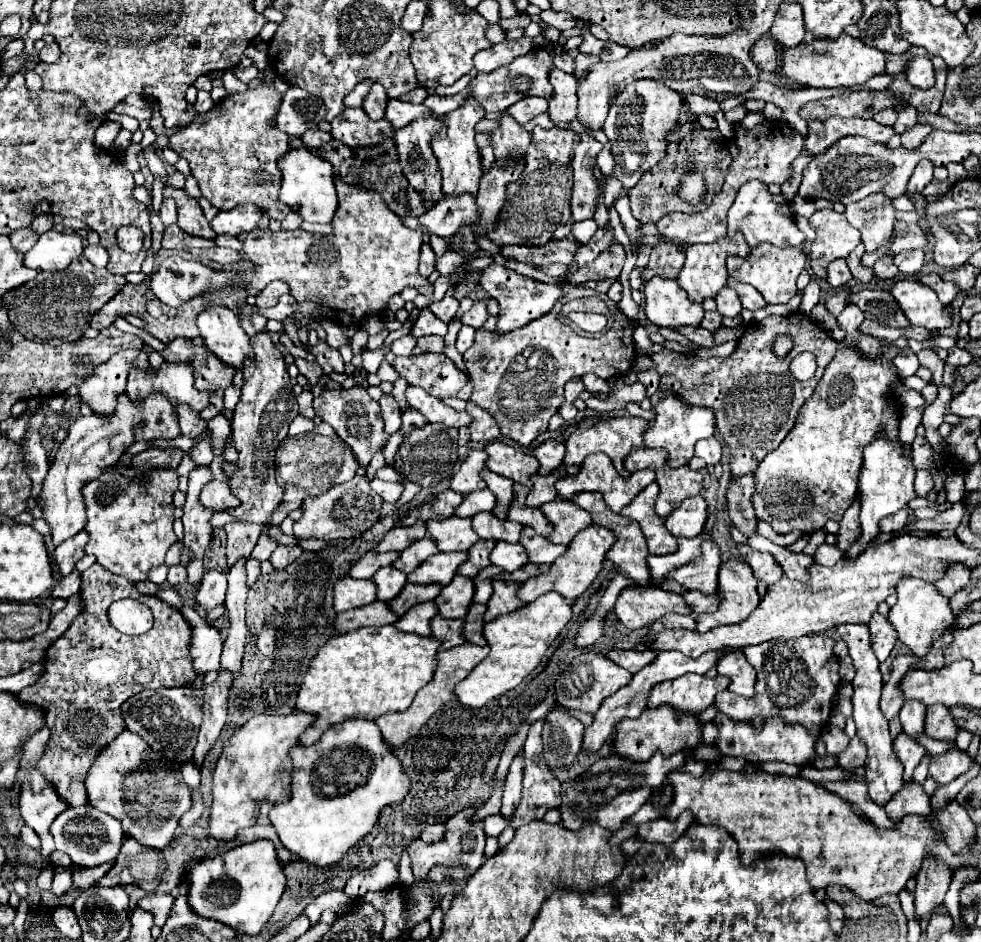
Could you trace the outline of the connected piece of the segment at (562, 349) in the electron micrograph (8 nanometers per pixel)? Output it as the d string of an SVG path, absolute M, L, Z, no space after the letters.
M555 304L547 314L543 314L539 320L533 320L527 324L527 328L519 328L519 332L509 332L507 336L495 336L493 332L481 332L477 330L475 344L463 354L465 366L469 376L473 378L473 394L471 402L485 408L499 424L501 436L515 440L521 446L529 446L539 434L547 432L549 418L559 410L559 406L565 402L563 398L563 386L571 378L581 378L585 372L593 372L601 378L611 376L623 376L635 360L635 348L633 348L633 330L637 328L639 320L627 320L623 312L615 310L615 322L611 330L601 334L599 338L585 338L575 334L567 324L559 322L561 306Z

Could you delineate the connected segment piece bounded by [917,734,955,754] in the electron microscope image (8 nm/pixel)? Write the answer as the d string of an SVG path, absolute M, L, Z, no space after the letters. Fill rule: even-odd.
M921 736L919 740L917 740L919 744L923 744L925 748L927 748L927 752L929 754L939 754L939 752L947 752L947 748L953 748L955 744L943 744L943 742L939 742L939 740L931 740L929 736Z

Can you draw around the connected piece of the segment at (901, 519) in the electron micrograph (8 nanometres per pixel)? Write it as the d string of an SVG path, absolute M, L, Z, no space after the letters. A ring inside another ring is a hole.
M907 506L901 508L897 514L887 516L887 520L883 520L883 532L901 532L907 524L907 516L909 516Z

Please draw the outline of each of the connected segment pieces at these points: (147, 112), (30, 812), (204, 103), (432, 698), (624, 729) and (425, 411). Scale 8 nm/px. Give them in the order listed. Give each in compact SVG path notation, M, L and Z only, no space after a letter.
M129 94L125 100L121 100L115 108L113 108L117 114L127 114L127 116L133 116L135 120L143 122L143 120L151 120L153 116L153 110L151 110L151 104L147 98L143 96L137 96L137 94Z
M31 768L23 780L23 788L21 788L21 798L19 798L19 808L21 808L21 816L25 820L27 826L31 826L41 840L40 854L45 863L45 870L41 870L41 874L37 876L37 888L43 892L47 888L51 888L51 880L53 880L53 872L51 872L51 862L49 859L50 854L55 850L55 843L53 837L50 834L51 822L63 812L69 808L69 804L57 794L55 786L37 770L37 768Z
M199 90L199 94L197 94L197 102L193 104L195 106L195 110L199 112L199 114L203 114L203 112L207 112L207 110L211 110L213 108L213 100L211 100L211 94L209 92L203 92L203 90Z
M465 642L465 644L461 644L459 648L451 648L451 650L441 652L439 666L437 666L437 670L435 670L433 680L419 690L419 696L415 696L411 708L409 708L407 712L391 712L391 714L379 716L379 720L375 720L375 722L379 724L379 728L381 728L381 732L383 732L385 740L387 740L387 744L393 744L395 748L399 748L399 746L405 744L409 738L417 736L419 730L425 726L425 722L427 722L435 712L439 712L447 702L451 702L451 698L455 696L455 694L453 694L455 686L457 686L463 678L467 678L469 672L471 672L481 660L487 658L487 654L489 654L489 646L477 646L477 644L471 644L471 642Z
M655 708L655 710L643 710L643 714L637 720L621 720L615 728L613 738L613 750L617 756L633 760L633 762L645 762L655 752L661 752L663 756L671 756L675 752L685 750L687 746L695 746L701 738L699 722L695 720L675 720L675 712L671 708Z
M409 384L405 390L405 398L407 398L409 406L415 408L417 412L421 412L429 422L441 422L445 426L455 426L455 428L471 424L471 416L467 412L457 412L457 410L445 406L439 398L427 394L419 386Z

